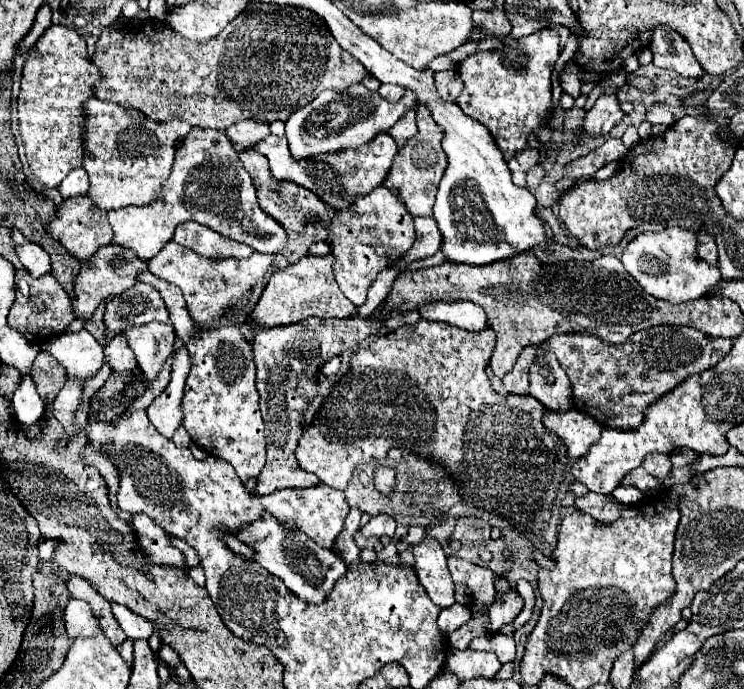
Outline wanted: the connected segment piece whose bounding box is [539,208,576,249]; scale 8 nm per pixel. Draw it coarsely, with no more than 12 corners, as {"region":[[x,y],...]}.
{"region":[[550,208],[539,216],[551,227],[554,239],[572,249],[576,246],[563,235],[561,225]]}

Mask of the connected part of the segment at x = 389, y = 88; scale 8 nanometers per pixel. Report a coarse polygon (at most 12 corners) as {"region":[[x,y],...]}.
{"region":[[381,85],[379,95],[391,103],[405,95],[401,85]]}

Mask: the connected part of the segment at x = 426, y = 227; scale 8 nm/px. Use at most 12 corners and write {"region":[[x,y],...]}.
{"region":[[433,215],[417,217],[417,241],[395,263],[407,269],[413,261],[441,249],[443,235]]}

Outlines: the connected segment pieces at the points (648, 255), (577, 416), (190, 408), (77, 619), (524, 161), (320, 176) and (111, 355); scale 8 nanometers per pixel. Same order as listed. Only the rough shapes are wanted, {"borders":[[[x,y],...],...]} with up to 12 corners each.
{"borders":[[[679,227],[637,235],[621,263],[671,305],[721,281]],[[577,409],[547,411],[543,425],[569,459],[583,457],[601,433]],[[175,285],[159,289],[191,355],[183,427],[241,481],[267,441],[249,341],[237,325],[199,335]],[[71,599],[65,625],[71,637],[89,637],[101,631],[91,607]],[[527,147],[509,163],[513,183],[525,187],[525,175],[541,153]],[[389,133],[363,151],[291,161],[285,137],[253,149],[275,179],[333,209],[381,185],[397,153]],[[117,333],[107,349],[107,361],[117,373],[137,367],[127,339]]]}

